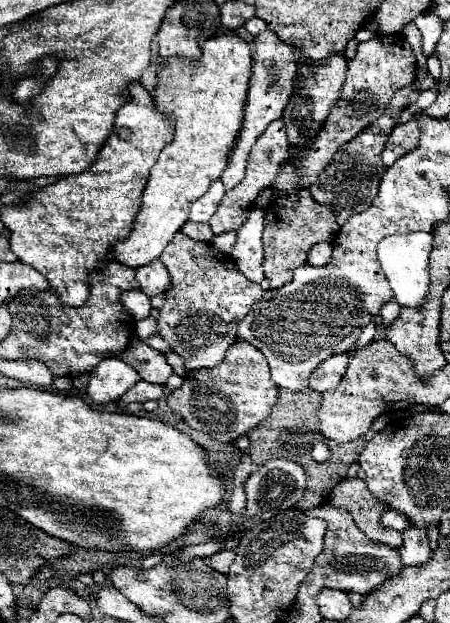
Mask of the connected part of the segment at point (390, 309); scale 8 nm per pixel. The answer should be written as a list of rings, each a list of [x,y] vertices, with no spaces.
[[[392,298],[392,302],[388,302],[382,310],[380,310],[380,316],[382,316],[382,328],[388,330],[388,326],[392,326],[392,322],[398,318],[398,312],[400,312],[400,306],[396,304],[396,300]]]

